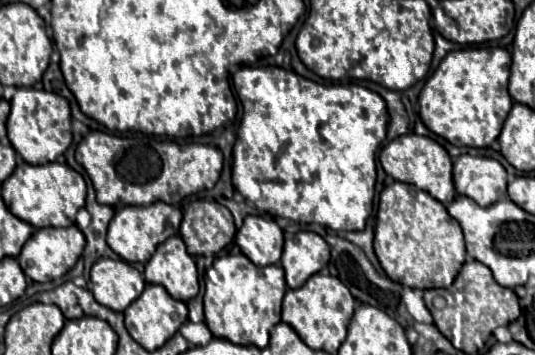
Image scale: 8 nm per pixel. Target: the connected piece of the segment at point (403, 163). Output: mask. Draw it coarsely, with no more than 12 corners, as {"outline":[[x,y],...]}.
{"outline":[[417,133],[381,149],[389,177],[447,205],[455,199],[445,147]]}

